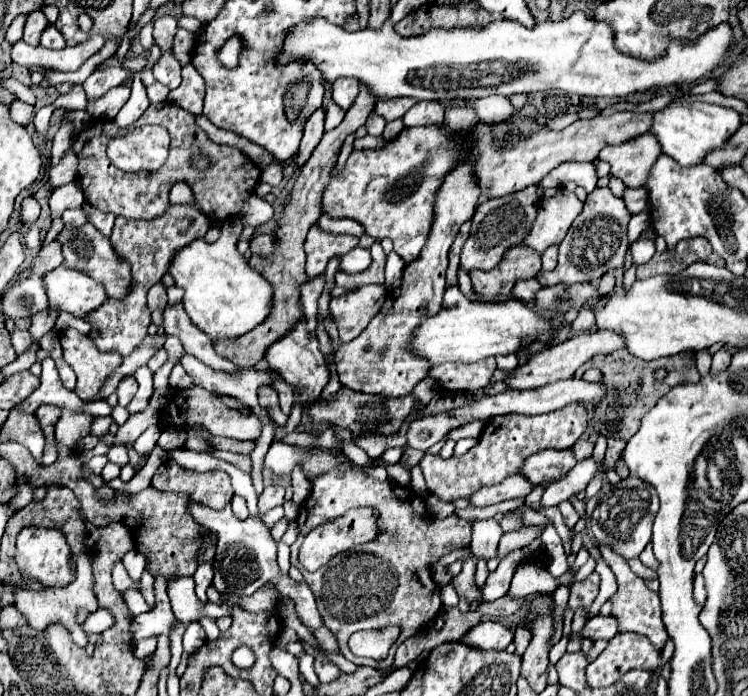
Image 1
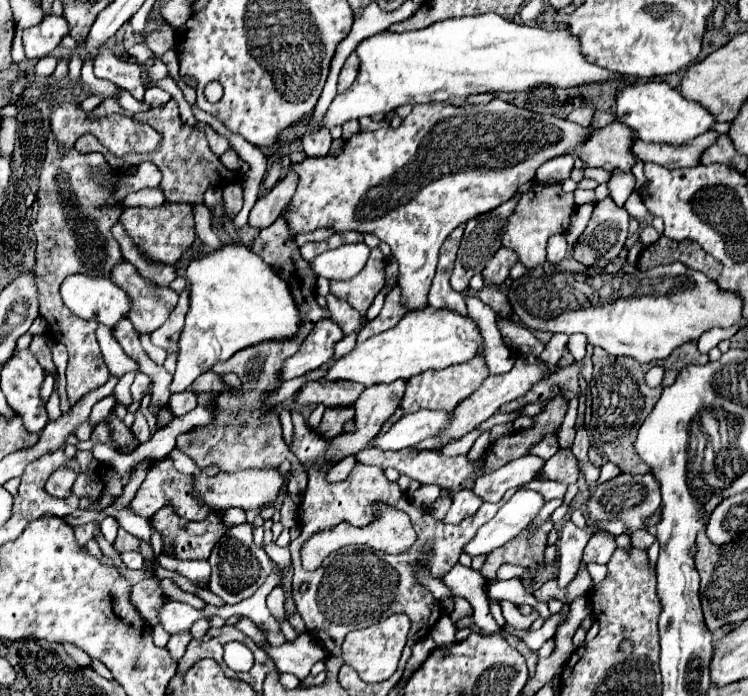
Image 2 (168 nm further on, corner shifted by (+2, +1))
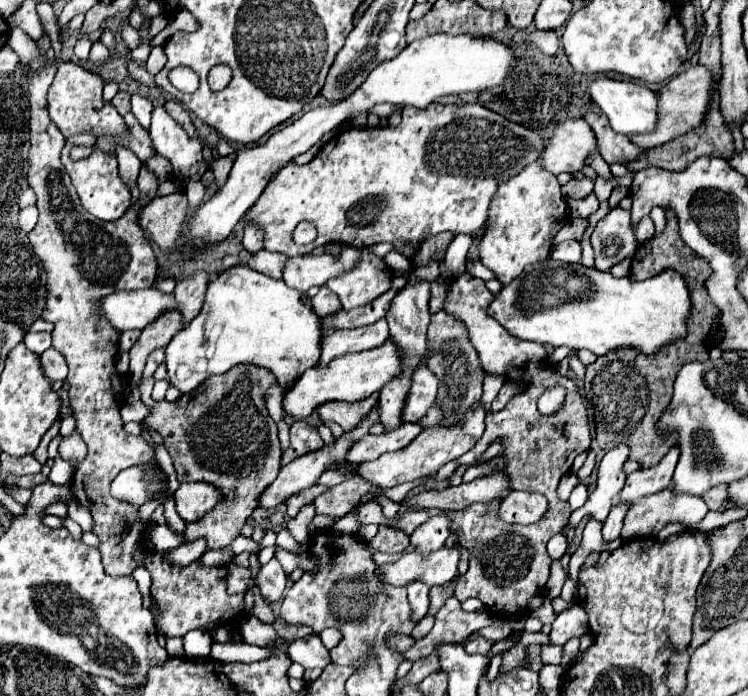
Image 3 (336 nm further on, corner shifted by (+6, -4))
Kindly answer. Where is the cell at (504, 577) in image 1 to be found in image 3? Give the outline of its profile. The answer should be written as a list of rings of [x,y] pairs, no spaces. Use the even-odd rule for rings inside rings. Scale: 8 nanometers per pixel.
[[[624,443],[606,451],[606,455],[602,457],[598,465],[596,489],[589,493],[584,506],[578,510],[577,514],[576,511],[572,512],[568,525],[562,530],[562,535],[565,536],[569,529],[576,527],[584,516],[592,516],[596,521],[604,524],[614,497],[624,487],[626,473],[622,465],[626,463],[626,459],[628,459],[628,445]]]

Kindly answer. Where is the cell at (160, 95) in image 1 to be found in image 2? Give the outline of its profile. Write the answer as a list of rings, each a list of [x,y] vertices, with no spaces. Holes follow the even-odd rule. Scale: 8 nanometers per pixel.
[[[108,48],[98,50],[96,60],[94,60],[94,74],[98,78],[110,80],[114,84],[118,84],[120,88],[128,90],[136,100],[144,100],[144,84],[142,84],[142,76],[140,76],[140,66],[134,62],[126,62],[116,58],[116,54]]]

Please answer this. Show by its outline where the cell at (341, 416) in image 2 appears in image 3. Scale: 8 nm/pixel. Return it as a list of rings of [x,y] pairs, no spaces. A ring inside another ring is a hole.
[[[294,421],[290,427],[290,447],[282,453],[282,465],[306,453],[318,451],[322,447],[324,447],[324,441],[320,439],[316,427],[308,425],[306,421]]]

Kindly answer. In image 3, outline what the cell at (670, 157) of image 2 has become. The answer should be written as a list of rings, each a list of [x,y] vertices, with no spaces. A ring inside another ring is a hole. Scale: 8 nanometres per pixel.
[[[586,113],[584,119],[596,133],[596,141],[600,145],[600,155],[604,157],[606,163],[628,163],[628,161],[640,157],[642,149],[632,145],[632,141],[626,135],[616,133],[608,125],[608,117],[604,117],[604,113],[600,113],[600,115]]]

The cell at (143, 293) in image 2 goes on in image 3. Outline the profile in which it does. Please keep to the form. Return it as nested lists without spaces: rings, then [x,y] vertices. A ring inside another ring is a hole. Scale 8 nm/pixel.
[[[166,313],[158,317],[154,323],[142,329],[142,335],[138,337],[136,345],[130,349],[130,371],[128,371],[128,381],[138,383],[146,365],[146,357],[156,349],[156,347],[166,347],[168,341],[184,329],[184,317],[180,313]]]

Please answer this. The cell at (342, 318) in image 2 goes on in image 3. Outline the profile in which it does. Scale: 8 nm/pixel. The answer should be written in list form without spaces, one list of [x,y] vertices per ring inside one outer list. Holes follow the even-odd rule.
[[[322,285],[320,291],[316,293],[316,297],[312,299],[312,307],[316,309],[316,313],[318,313],[320,317],[326,317],[328,313],[336,313],[336,311],[342,309],[342,305],[340,305],[336,293],[328,291],[326,285]]]

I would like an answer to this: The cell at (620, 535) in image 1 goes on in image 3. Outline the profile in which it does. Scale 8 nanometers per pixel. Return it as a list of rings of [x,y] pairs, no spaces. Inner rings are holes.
[[[676,445],[664,455],[664,459],[660,459],[660,463],[656,463],[652,469],[638,469],[634,473],[628,475],[624,489],[618,495],[618,501],[626,501],[626,503],[634,503],[636,499],[648,497],[652,493],[658,493],[666,487],[672,485],[672,473],[678,461],[678,449]]]

